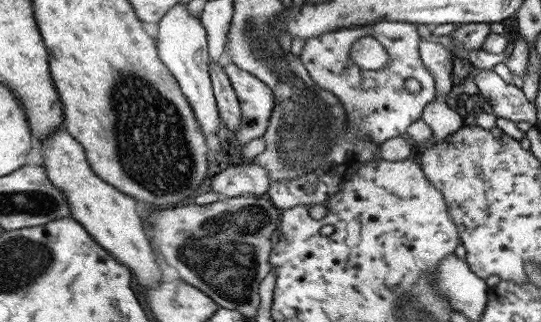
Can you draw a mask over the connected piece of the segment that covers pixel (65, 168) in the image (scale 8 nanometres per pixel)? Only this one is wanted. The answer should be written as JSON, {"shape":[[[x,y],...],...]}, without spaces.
{"shape":[[[59,128],[48,139],[40,139],[40,143],[46,177],[52,186],[64,194],[70,208],[70,217],[76,220],[104,251],[108,251],[120,265],[130,270],[132,279],[135,279],[138,285],[145,288],[155,287],[160,282],[161,272],[156,264],[154,246],[142,231],[142,223],[134,211],[130,196],[120,193],[92,171],[82,145],[76,143],[64,128]]]}

